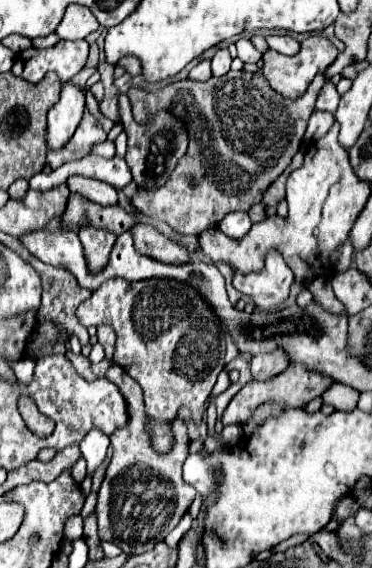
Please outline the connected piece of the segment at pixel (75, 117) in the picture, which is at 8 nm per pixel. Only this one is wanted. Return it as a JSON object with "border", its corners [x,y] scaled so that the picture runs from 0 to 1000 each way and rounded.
{"border":[[[177,146],[167,153],[161,178],[129,195],[129,227],[124,252],[134,266],[167,262],[210,227],[231,185],[226,160],[210,150]]]}

